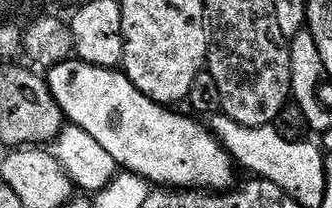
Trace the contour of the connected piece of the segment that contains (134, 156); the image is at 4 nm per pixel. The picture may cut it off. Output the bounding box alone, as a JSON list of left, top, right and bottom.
[47,59,238,191]

